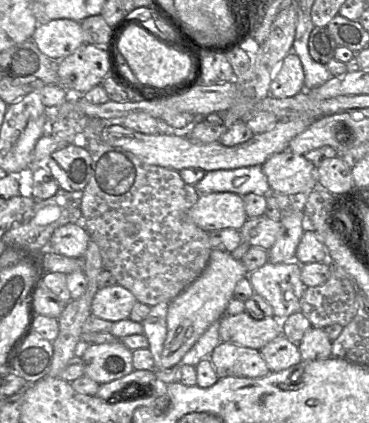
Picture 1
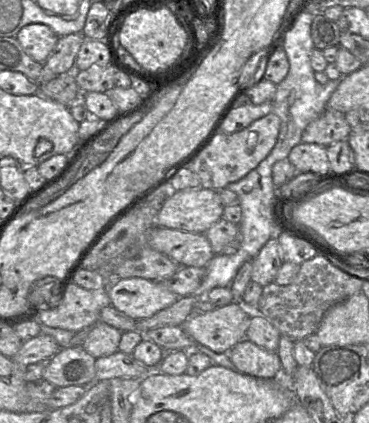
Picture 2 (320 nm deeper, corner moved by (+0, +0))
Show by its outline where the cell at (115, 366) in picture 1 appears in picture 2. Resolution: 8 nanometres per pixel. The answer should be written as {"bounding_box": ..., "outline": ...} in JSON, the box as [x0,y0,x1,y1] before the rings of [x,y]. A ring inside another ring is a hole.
{"bounding_box":[42,346,96,387],"outline":[[[81,346],[60,348],[46,362],[42,378],[55,387],[84,386],[96,379],[95,361]]]}

